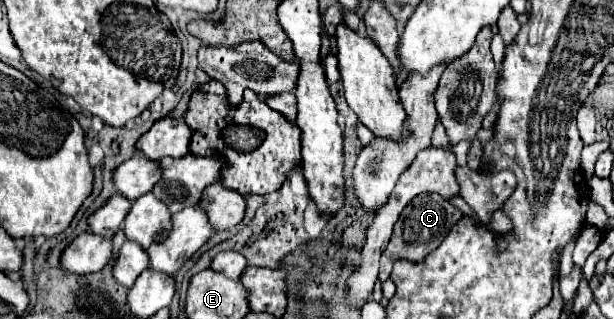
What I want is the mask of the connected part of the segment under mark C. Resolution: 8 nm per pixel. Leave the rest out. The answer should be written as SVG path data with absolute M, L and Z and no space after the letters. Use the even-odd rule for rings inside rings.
M422 193L422 195L414 197L414 201L410 201L410 205L406 205L404 213L398 217L398 221L394 225L394 235L382 253L380 279L382 281L388 279L394 259L422 261L430 251L434 251L444 241L444 237L448 235L448 231L456 225L456 221L460 217L462 217L460 209L452 207L444 197L438 197L438 193Z

